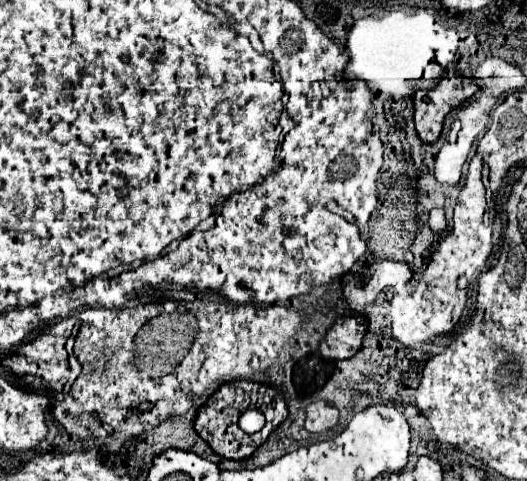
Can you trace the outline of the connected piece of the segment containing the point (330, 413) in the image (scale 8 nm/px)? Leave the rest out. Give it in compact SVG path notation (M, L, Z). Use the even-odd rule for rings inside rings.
M316 401L306 407L306 429L312 433L328 431L338 423L338 409L326 401Z

